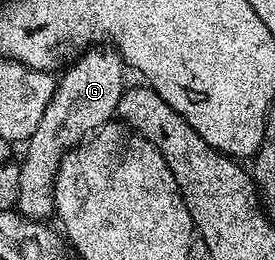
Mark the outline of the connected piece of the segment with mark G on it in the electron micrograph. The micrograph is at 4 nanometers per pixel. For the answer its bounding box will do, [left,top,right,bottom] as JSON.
[18,46,126,221]

